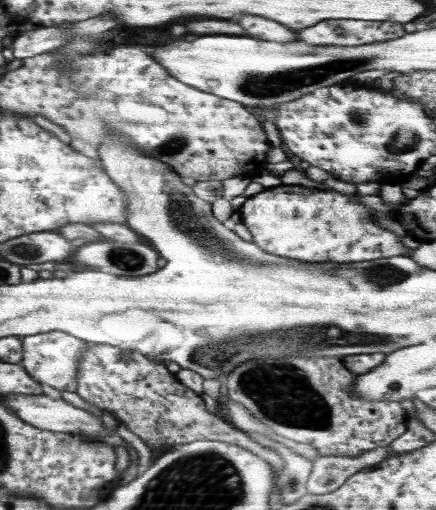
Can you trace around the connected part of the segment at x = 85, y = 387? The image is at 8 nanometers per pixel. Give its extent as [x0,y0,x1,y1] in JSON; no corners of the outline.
[75,344,284,469]

